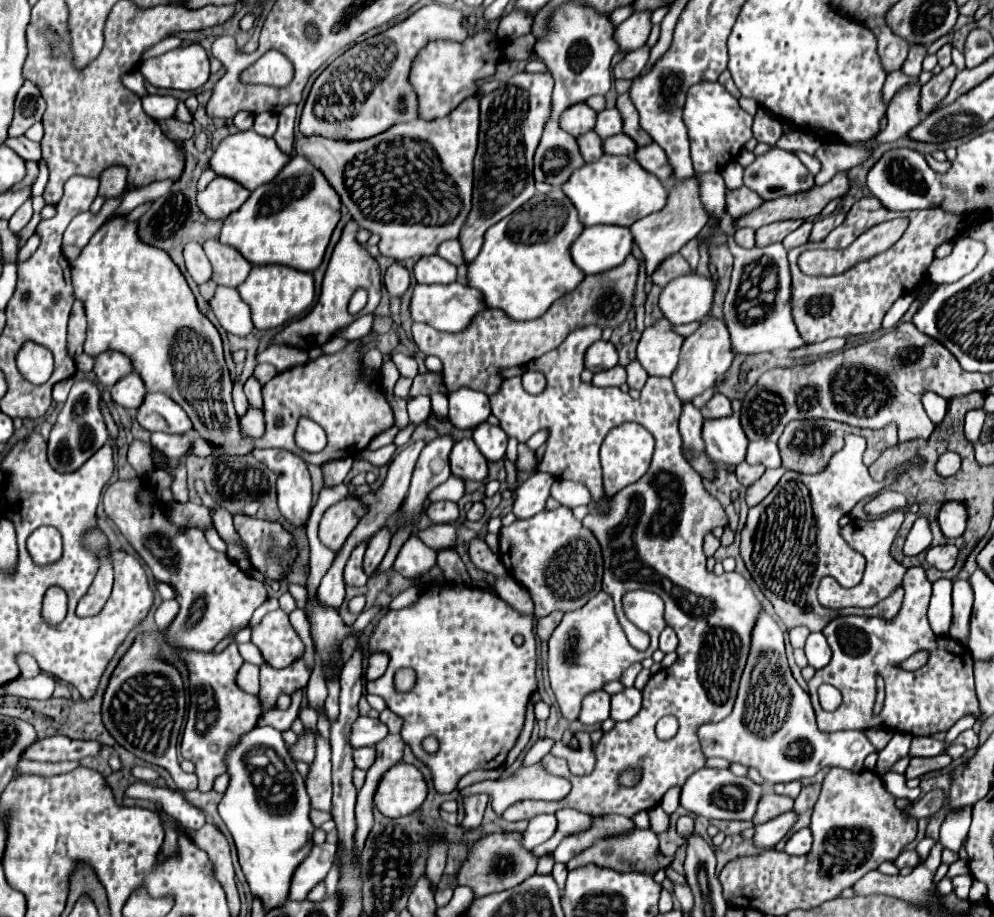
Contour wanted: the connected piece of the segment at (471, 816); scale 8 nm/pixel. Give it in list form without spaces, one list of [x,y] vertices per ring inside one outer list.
[[[486,793],[470,795],[470,797],[464,797],[462,803],[464,803],[464,809],[466,809],[466,817],[464,817],[460,827],[462,829],[476,829],[482,821],[482,815],[484,815],[484,809],[486,809],[486,803],[488,803],[488,795]]]

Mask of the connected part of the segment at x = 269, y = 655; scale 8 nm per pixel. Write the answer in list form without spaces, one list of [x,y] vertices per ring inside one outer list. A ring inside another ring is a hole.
[[[282,609],[268,613],[252,631],[252,643],[264,655],[264,661],[276,669],[284,669],[302,657],[304,643]]]

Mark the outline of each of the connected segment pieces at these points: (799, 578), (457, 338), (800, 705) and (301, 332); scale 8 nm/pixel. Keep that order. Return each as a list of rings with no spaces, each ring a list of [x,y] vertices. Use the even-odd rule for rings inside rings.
[[[846,436],[844,449],[832,457],[826,471],[816,475],[786,471],[770,495],[748,513],[748,521],[742,529],[740,555],[752,579],[774,605],[774,611],[788,629],[806,625],[810,631],[822,631],[836,615],[892,619],[902,609],[904,589],[896,589],[892,597],[870,609],[832,611],[822,607],[816,599],[816,587],[824,575],[838,573],[838,567],[850,567],[852,547],[848,547],[848,543],[840,537],[838,521],[848,515],[862,497],[882,489],[880,483],[872,481],[868,467],[862,463],[866,445],[862,436]],[[848,493],[854,493],[854,497]]]
[[[630,255],[624,265],[598,275],[586,275],[586,279],[568,295],[554,301],[554,305],[536,321],[512,321],[500,309],[484,309],[462,333],[442,333],[424,323],[412,325],[412,337],[424,355],[436,355],[444,365],[444,385],[448,393],[454,389],[476,389],[486,395],[496,395],[502,389],[502,369],[516,365],[528,365],[544,353],[556,349],[574,329],[596,325],[600,329],[616,329],[626,321],[634,303],[634,291],[638,281],[638,261]]]
[[[762,613],[754,627],[750,657],[740,681],[740,689],[732,713],[724,721],[704,723],[698,729],[698,737],[702,743],[702,753],[706,757],[722,757],[730,763],[756,767],[768,783],[788,783],[804,777],[814,777],[822,767],[862,769],[864,759],[870,753],[878,753],[878,749],[870,743],[870,739],[862,731],[842,731],[842,737],[838,737],[838,733],[824,733],[816,727],[810,695],[796,683],[788,667],[784,653],[784,633],[768,613]]]
[[[348,221],[342,229],[342,237],[334,247],[334,253],[330,257],[326,275],[324,275],[324,283],[322,283],[322,293],[318,303],[314,305],[314,309],[302,317],[296,319],[292,323],[288,323],[280,333],[276,333],[272,337],[272,345],[292,345],[292,347],[300,347],[304,351],[310,351],[314,347],[322,347],[324,343],[328,343],[338,331],[346,329],[350,323],[354,323],[360,315],[350,315],[348,313],[348,303],[352,299],[352,295],[356,293],[356,289],[366,289],[368,291],[368,303],[360,313],[372,313],[378,303],[380,303],[380,295],[382,295],[382,275],[380,275],[380,267],[376,263],[376,259],[368,253],[368,249],[364,245],[360,245],[356,241],[356,233],[358,233],[358,225],[354,221]]]

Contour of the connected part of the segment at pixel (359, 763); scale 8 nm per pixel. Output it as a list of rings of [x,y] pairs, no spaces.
[[[360,747],[360,749],[354,749],[354,763],[358,769],[370,769],[372,767],[372,761],[376,761],[376,751],[374,747]]]

